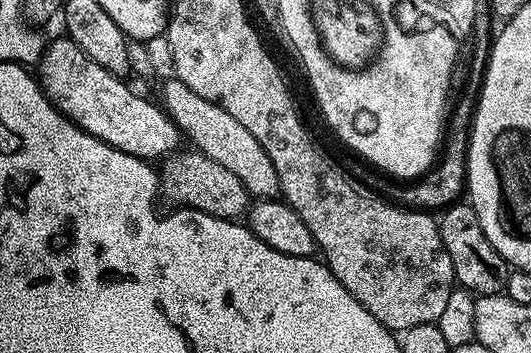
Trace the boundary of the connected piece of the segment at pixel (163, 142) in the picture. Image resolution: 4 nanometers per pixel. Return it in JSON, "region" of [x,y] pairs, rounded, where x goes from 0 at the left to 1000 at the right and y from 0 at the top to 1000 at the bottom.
{"region":[[[94,110],[73,173],[75,193],[73,235],[85,275],[164,380],[275,459],[298,456],[299,442],[311,448],[335,428],[333,405],[345,397],[345,380],[326,354],[326,337],[311,323],[309,303],[249,261],[222,207],[203,204],[186,187],[186,176],[149,142],[139,113]]]}

